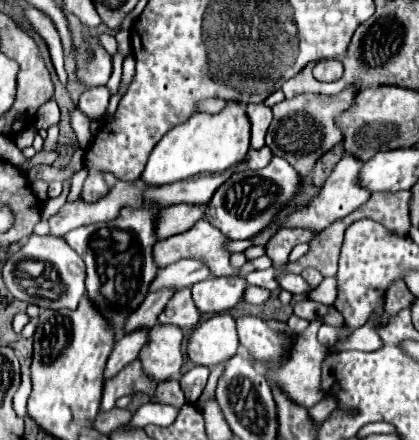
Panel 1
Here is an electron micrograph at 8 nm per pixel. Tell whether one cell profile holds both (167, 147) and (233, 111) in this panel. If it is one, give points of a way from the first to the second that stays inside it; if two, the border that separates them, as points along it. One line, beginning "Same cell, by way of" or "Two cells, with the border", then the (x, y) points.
Same cell, by way of (169, 148)

